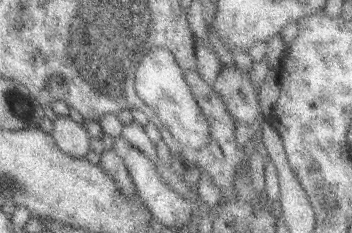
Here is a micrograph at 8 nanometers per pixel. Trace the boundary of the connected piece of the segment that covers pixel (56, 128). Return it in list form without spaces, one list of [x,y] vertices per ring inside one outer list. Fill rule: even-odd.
[[[55,115],[51,123],[53,129],[48,134],[61,153],[73,158],[83,158],[90,152],[91,139],[82,124],[71,120],[69,116],[60,115]]]

